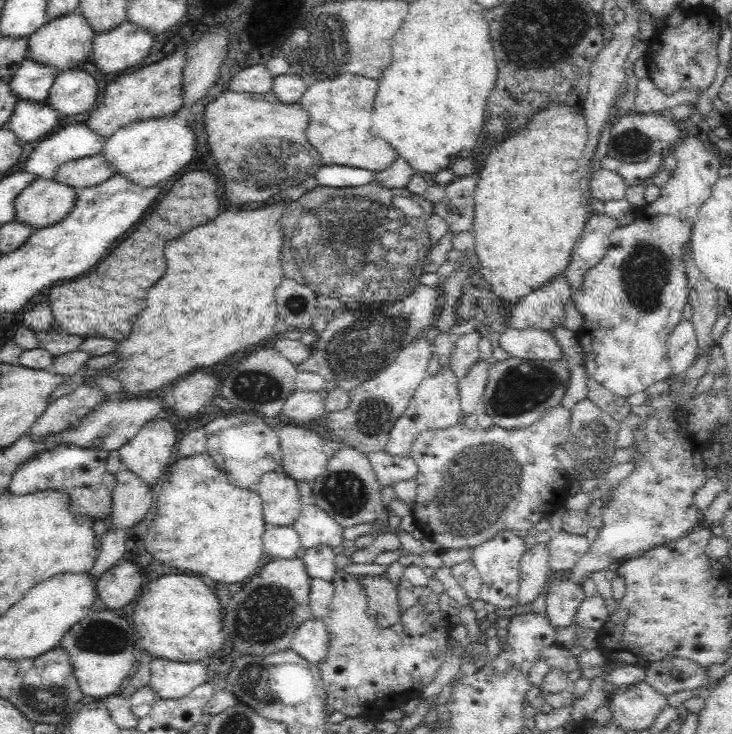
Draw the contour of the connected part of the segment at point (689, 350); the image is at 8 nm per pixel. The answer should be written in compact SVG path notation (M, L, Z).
M680 319L667 338L670 372L680 374L695 362L697 340L691 319Z

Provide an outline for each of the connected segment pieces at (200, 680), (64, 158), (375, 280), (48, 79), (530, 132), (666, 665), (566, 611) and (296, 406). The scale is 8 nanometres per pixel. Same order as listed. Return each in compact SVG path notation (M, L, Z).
M154 657L150 662L150 686L157 698L178 699L208 682L208 668L202 661L176 662Z
M86 123L70 124L41 139L40 144L25 161L24 169L36 173L36 178L53 178L61 164L102 153L107 138L98 135Z
M378 181L356 188L332 188L317 185L297 201L286 206L281 219L285 231L281 252L285 278L310 287L316 295L318 313L330 320L343 308L360 308L362 304L386 304L406 298L414 292L423 275L422 264L430 250L427 221L433 216L433 203L404 188L386 188Z
M25 58L15 72L11 84L13 94L19 100L43 102L48 100L58 71L34 59Z
M552 100L548 104L542 105L540 110L536 110L528 122L516 131L505 134L497 143L491 145L491 149L486 152L480 162L480 169L477 174L476 186L474 187L473 197L475 202L475 220L473 225L473 235L475 238L475 251L480 257L482 270L479 271L485 279L491 284L490 290L493 290L500 298L510 301L514 304L518 299L530 294L531 290L542 286L552 277L560 274L565 269L570 260L571 250L583 232L584 226L588 220L581 202L582 198L582 178L587 172L585 148L587 142L587 123L585 117L577 108L569 106L568 103L557 102Z
M664 658L645 670L643 681L656 693L667 697L682 691L692 691L705 684L706 668L687 658Z
M566 573L554 575L546 587L546 614L553 626L566 628L574 622L576 610L585 598L585 592L579 582L569 580Z
M297 388L292 396L286 400L282 414L298 420L324 418L326 414L324 400L324 391L305 391Z

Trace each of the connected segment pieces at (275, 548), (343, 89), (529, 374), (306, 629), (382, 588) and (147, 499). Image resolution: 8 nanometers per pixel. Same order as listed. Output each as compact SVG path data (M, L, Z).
M265 523L265 532L262 538L264 543L264 555L270 554L275 558L294 558L300 548L300 535L294 529L294 525L275 525Z
M351 73L319 81L307 88L299 101L310 112L310 122L305 133L309 142L322 154L324 165L383 171L398 159L398 152L388 142L372 138L370 134L376 88L378 80Z
M498 355L495 366L490 369L488 384L481 401L481 410L486 412L496 425L522 430L534 424L546 410L561 404L568 382L569 361L566 356L558 360L524 360Z
M312 615L295 633L290 647L302 658L316 665L325 656L329 644L329 635L322 620Z
M358 576L363 578L361 586L368 598L368 614L373 621L384 629L401 622L403 609L397 592L397 586L378 576Z
M125 469L114 475L116 486L111 494L112 524L128 529L146 517L154 504L154 488L140 476Z

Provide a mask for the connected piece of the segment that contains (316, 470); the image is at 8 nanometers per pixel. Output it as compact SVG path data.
M288 425L278 431L278 437L280 437L282 451L282 468L290 477L296 479L297 482L310 482L324 475L329 459L323 449L325 442L318 432L306 430L305 427Z

